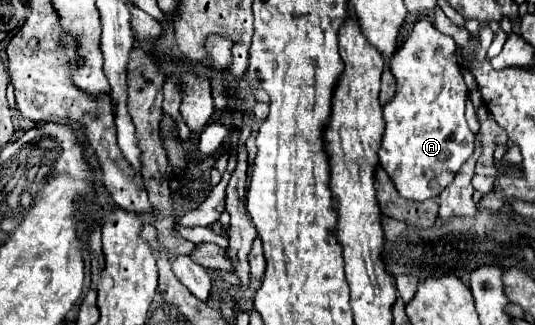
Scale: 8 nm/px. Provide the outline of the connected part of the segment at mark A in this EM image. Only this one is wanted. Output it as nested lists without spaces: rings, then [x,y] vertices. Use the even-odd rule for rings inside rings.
[[[421,20],[415,24],[409,40],[395,52],[389,60],[389,70],[397,80],[397,90],[393,98],[383,108],[385,132],[379,148],[379,166],[389,174],[395,184],[399,196],[413,202],[423,202],[429,198],[437,198],[439,192],[451,184],[455,172],[461,164],[473,154],[473,132],[465,120],[465,96],[467,86],[463,82],[461,70],[457,66],[455,42],[451,36],[441,34],[429,20]]]

